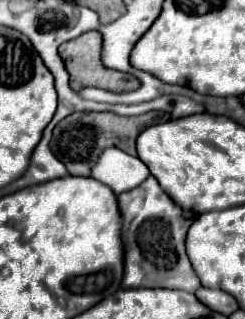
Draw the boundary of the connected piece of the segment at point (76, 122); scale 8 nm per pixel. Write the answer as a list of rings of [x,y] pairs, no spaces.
[[[73,112],[65,120],[61,120],[53,130],[51,150],[65,164],[69,174],[73,176],[89,176],[93,164],[101,156],[101,152],[109,146],[115,146],[113,134],[113,118],[111,112]]]

